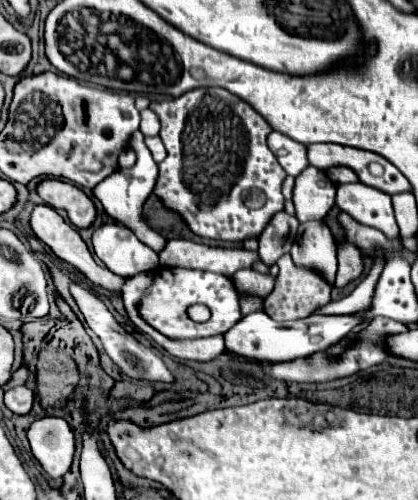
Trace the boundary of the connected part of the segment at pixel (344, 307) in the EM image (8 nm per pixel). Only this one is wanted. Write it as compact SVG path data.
M375 249L371 253L371 259L373 259L373 265L371 265L369 273L361 281L361 285L355 287L355 291L351 295L347 295L345 299L339 299L339 301L329 301L325 307L319 307L317 311L329 313L329 315L349 315L349 313L369 311L377 279L381 277L381 271L383 271L383 267L387 263L385 251L381 251L381 249Z

